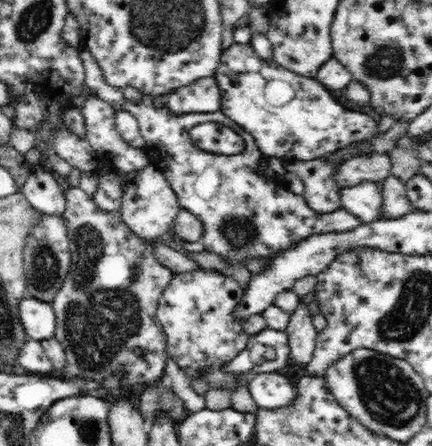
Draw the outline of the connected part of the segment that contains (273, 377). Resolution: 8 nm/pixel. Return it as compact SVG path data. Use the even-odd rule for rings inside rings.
M276 372L255 375L248 389L258 409L273 410L289 406L297 400L295 378Z

